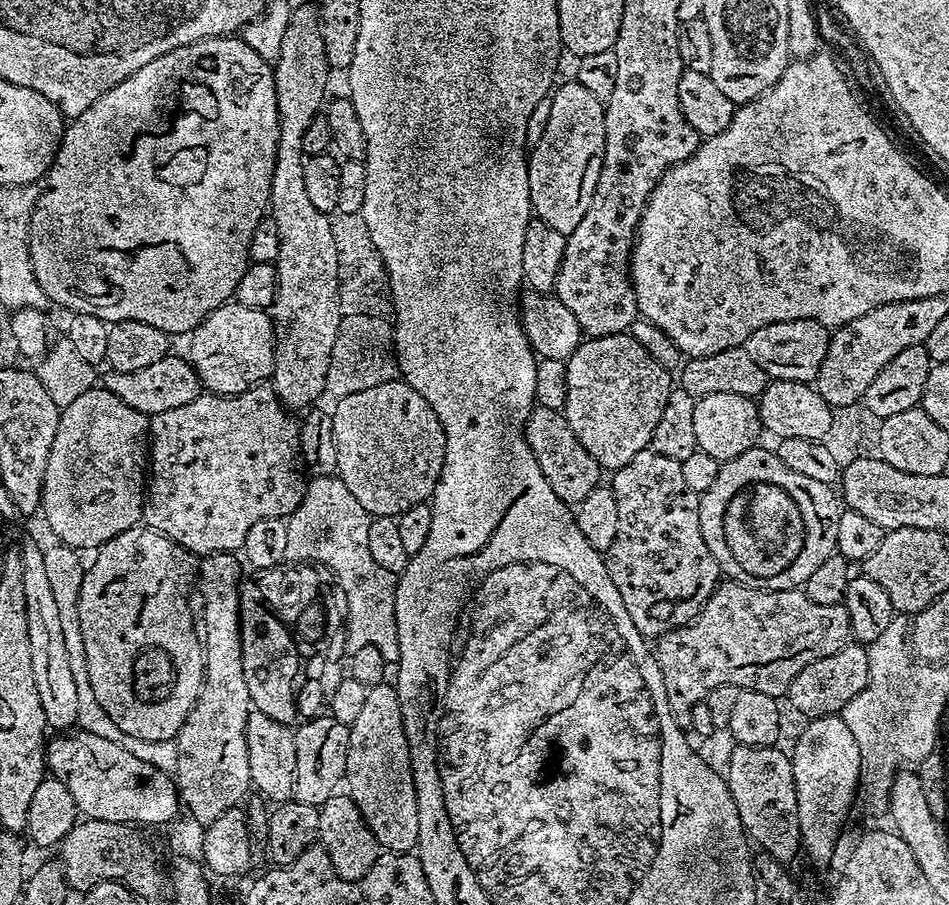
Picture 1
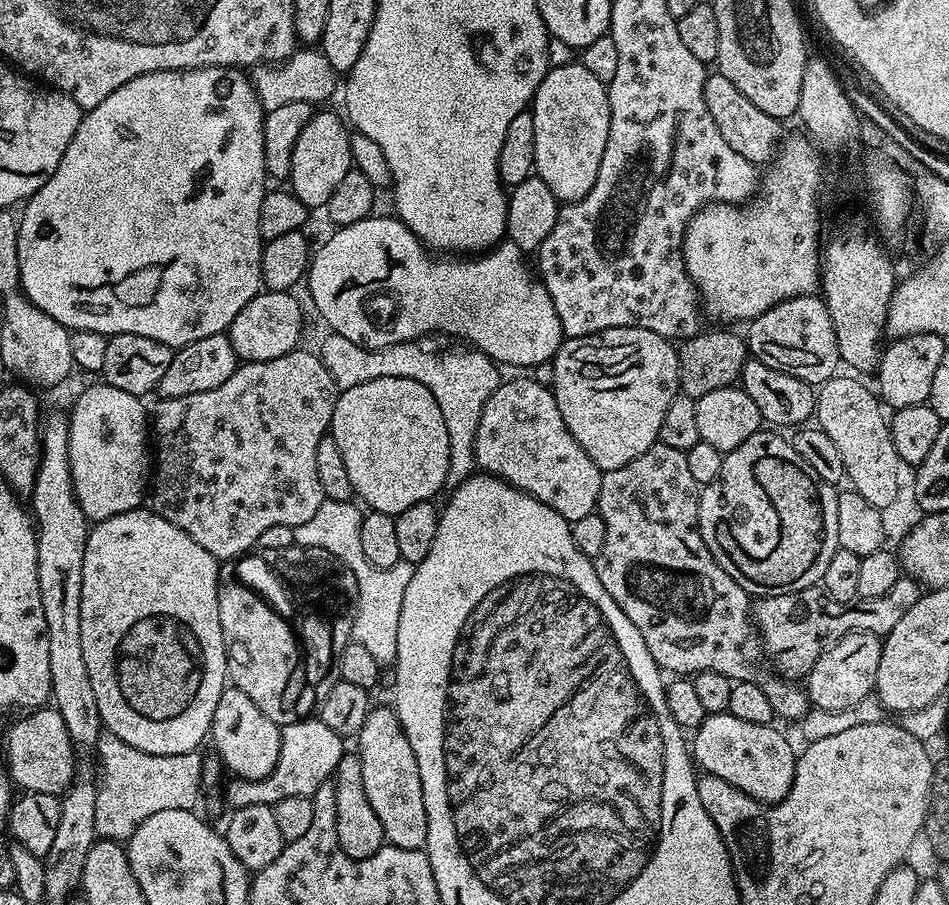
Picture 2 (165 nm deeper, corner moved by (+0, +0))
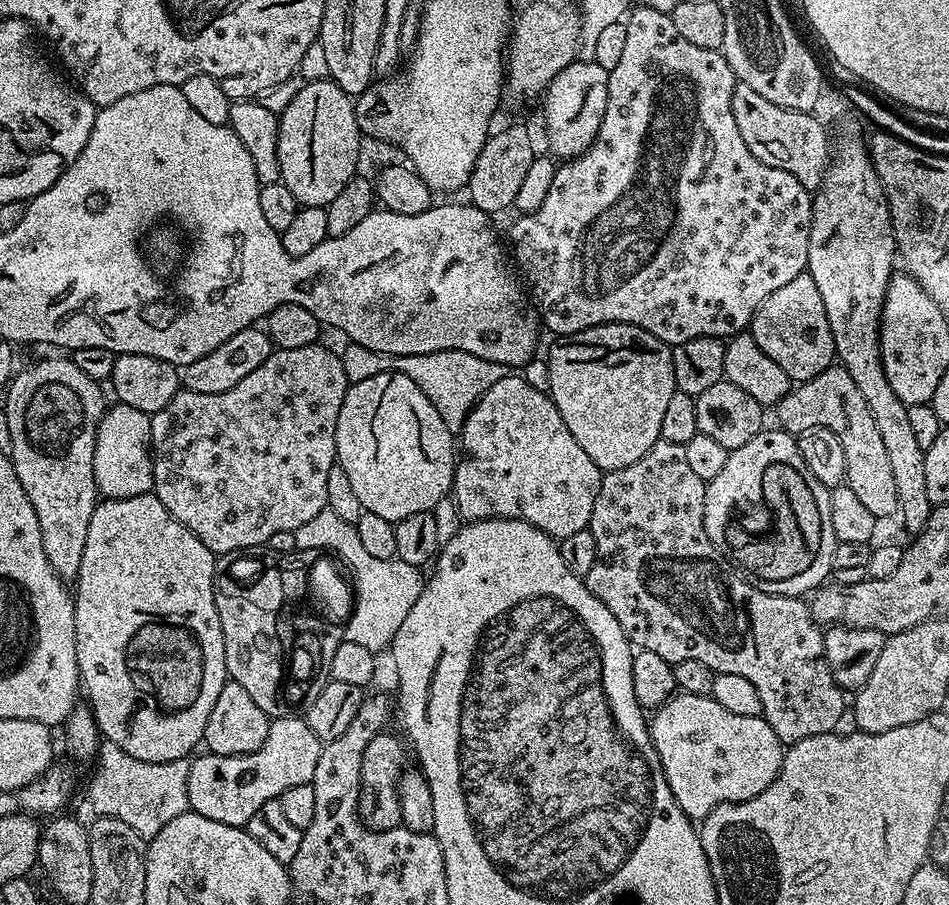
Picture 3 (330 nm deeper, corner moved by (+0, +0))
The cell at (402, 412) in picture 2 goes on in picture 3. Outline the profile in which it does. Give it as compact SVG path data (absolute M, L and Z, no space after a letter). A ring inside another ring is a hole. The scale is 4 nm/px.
M374 374L374 378L349 387L338 414L336 464L346 470L346 478L350 478L364 511L393 522L410 518L410 514L431 512L451 493L457 455L454 434L446 426L442 414L434 410L434 402L430 402L406 374Z

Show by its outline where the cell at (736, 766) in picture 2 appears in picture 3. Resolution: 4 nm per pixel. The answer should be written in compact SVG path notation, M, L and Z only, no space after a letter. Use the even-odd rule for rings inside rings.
M673 694L661 708L655 709L650 716L652 744L656 747L666 782L682 810L689 820L699 822L710 814L710 810L719 804L742 802L762 794L778 774L784 761L786 745L774 734L774 730L765 722L763 716L745 718L743 714L733 714L723 706L718 706L714 698L686 694Z

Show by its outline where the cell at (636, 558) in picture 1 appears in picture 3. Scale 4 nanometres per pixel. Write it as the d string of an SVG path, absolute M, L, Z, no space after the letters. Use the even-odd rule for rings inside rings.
M662 439L654 446L650 446L650 450L646 450L646 454L638 458L638 462L630 462L630 466L622 466L613 472L604 472L598 486L598 498L594 498L594 510L590 514L588 523L588 529L594 534L594 542L598 546L598 554L594 554L594 566L590 566L586 577L588 588L604 603L606 610L610 610L614 618L618 618L618 626L622 626L629 641L637 649L658 654L658 658L666 658L666 662L670 665L687 662L691 658L694 662L703 662L706 666L710 666L710 670L714 673L742 674L742 678L750 678L750 683L758 689L758 694L762 698L765 722L786 746L797 744L802 738L814 738L814 734L834 732L834 725L838 722L839 715L846 711L846 704L844 704L846 692L845 689L837 686L828 659L824 657L824 632L821 625L816 623L811 607L801 597L763 592L752 583L751 579L745 578L733 567L728 557L716 549L714 542L710 542L704 525L705 487L706 481L698 478L698 474L694 474L693 468L688 465L684 445Z

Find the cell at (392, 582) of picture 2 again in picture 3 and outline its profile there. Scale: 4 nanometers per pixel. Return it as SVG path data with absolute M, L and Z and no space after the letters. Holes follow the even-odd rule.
M328 507L322 509L315 518L310 518L310 522L302 522L295 534L299 551L331 552L333 557L348 563L347 571L354 585L354 611L348 617L344 639L358 642L358 646L366 646L366 650L371 652L383 653L383 648L385 651L391 645L394 634L398 634L398 626L402 626L406 614L410 614L410 606L414 606L422 594L426 580L421 569L398 559L372 557L363 548L355 524L338 518L338 514L331 512Z

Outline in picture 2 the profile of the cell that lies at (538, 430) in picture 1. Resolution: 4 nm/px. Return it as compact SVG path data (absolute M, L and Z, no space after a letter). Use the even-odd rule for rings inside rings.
M531 378L505 379L500 383L482 410L482 422L478 422L478 434L474 438L474 454L481 473L498 476L507 484L538 498L538 502L546 502L550 510L558 510L558 514L570 522L597 511L596 503L602 486L601 470L590 454L578 446L566 422L562 422L562 410L558 410L558 402L549 385L539 384Z

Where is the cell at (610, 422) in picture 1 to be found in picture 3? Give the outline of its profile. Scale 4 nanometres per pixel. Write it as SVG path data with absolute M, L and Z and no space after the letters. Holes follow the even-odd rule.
M599 324L593 328L582 330L573 336L562 336L555 341L557 344L546 353L546 359L550 366L550 390L548 395L552 397L554 406L558 406L558 414L562 414L562 422L566 422L566 427L570 434L574 434L574 439L586 454L604 472L613 472L622 466L630 466L630 462L638 462L661 439L660 431L662 430L662 417L666 406L670 403L670 398L676 393L676 383L674 382L674 366L672 365L672 349L669 345L662 343L654 334L642 330L633 324Z

